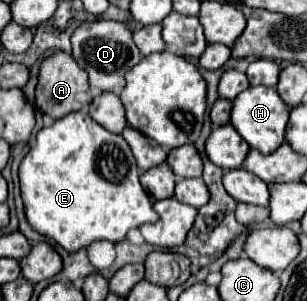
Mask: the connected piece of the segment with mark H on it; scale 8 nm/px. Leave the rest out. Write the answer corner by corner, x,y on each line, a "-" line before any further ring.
247,87
233,99
231,109
231,125
237,133
261,153
271,153
285,141
285,127
287,127
287,107
281,101
275,87

